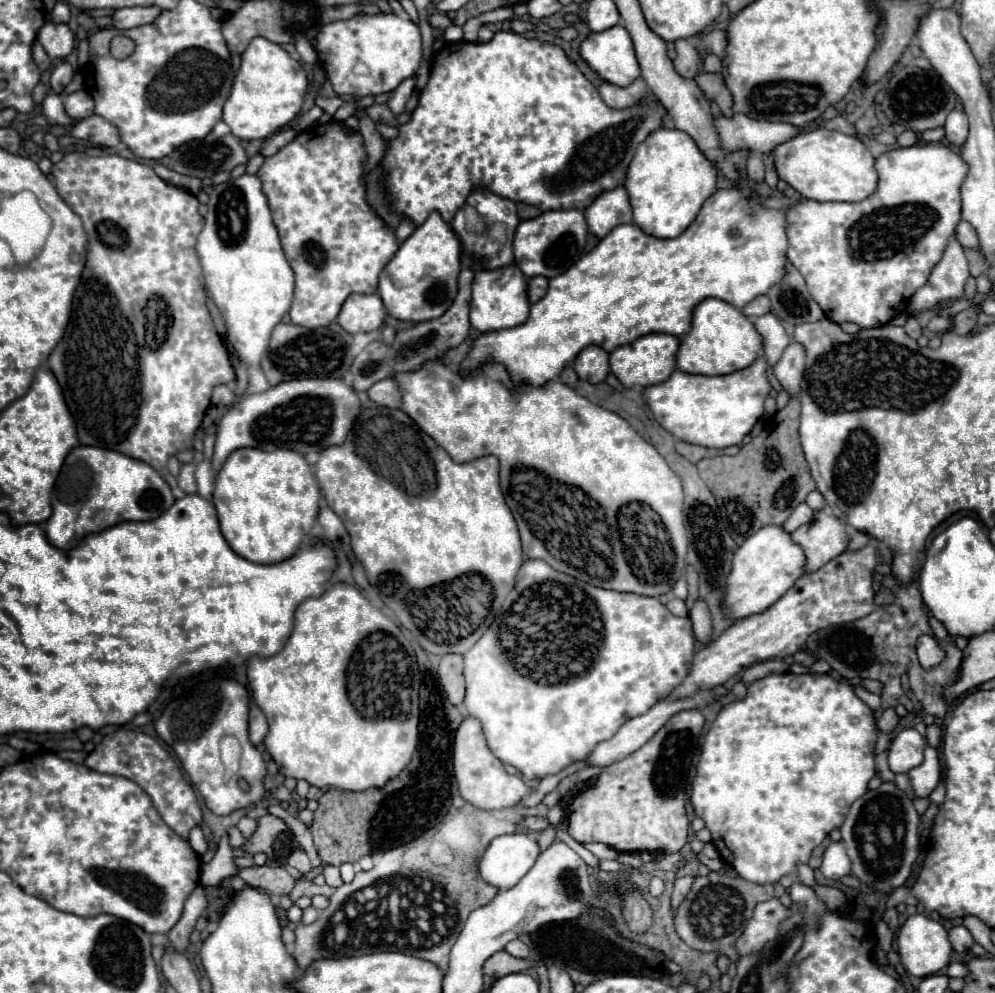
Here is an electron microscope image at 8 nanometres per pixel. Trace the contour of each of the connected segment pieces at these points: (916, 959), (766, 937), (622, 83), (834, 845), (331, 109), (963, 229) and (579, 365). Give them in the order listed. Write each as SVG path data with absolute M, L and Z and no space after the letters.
M916 913L910 915L906 919L906 923L900 927L898 937L898 953L900 953L900 963L904 965L904 969L914 975L914 977L928 977L934 975L938 971L942 971L948 963L950 963L950 951L952 945L948 941L948 933L944 929L944 925L932 917L928 917L926 913Z
M772 897L764 903L758 903L754 907L754 915L748 921L748 927L744 929L744 935L740 935L740 939L736 941L736 951L740 957L744 955L752 955L756 951L762 951L764 943L776 939L776 931L780 927L780 923L784 919L788 919L788 915L792 915L792 911L796 911L796 903L792 903L790 907L784 907L780 903L780 899Z
M622 25L590 33L580 47L580 55L600 75L600 79L618 87L628 87L640 77L632 39Z
M832 841L822 855L822 865L820 865L822 875L826 879L842 879L850 875L850 869L852 869L852 861L848 859L844 841Z
M317 97L315 104L322 108L326 113L333 116L336 111L343 105L343 100L338 97L334 98L322 98Z
M960 221L956 225L956 239L962 247L970 247L970 249L978 249L978 237L976 237L976 231L974 227L968 223L968 221Z
M590 345L582 349L574 359L574 371L584 381L590 381L590 383L604 381L610 371L608 353L598 345Z

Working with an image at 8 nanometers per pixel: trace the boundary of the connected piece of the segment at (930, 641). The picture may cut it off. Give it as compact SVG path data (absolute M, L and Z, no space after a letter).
M920 635L916 641L916 655L922 669L938 667L944 661L944 649L934 635Z

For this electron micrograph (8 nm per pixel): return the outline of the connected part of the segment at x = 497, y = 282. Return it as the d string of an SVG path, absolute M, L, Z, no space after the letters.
M514 263L496 271L478 271L472 283L472 305L470 305L472 327L486 333L518 327L520 323L524 323L530 311L526 285L528 285L526 275Z

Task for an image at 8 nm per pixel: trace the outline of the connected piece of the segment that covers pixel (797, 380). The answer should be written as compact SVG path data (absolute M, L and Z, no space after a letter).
M794 341L786 347L782 359L774 367L776 379L782 383L782 387L790 395L796 395L800 391L800 383L802 383L802 375L804 375L804 363L806 363L804 347Z

